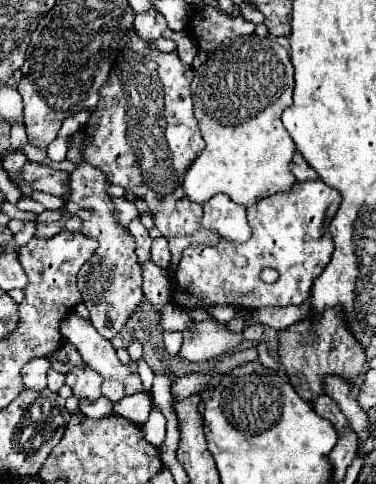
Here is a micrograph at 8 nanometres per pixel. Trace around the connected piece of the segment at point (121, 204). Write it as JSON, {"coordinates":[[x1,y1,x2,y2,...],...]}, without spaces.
{"coordinates":[[113,198,113,202,115,202,115,210,117,210,117,220,121,222,123,228,127,228,127,224,133,218,137,218,137,214,139,214,137,208,135,208,135,204,129,202,129,200,125,200,125,198]]}

